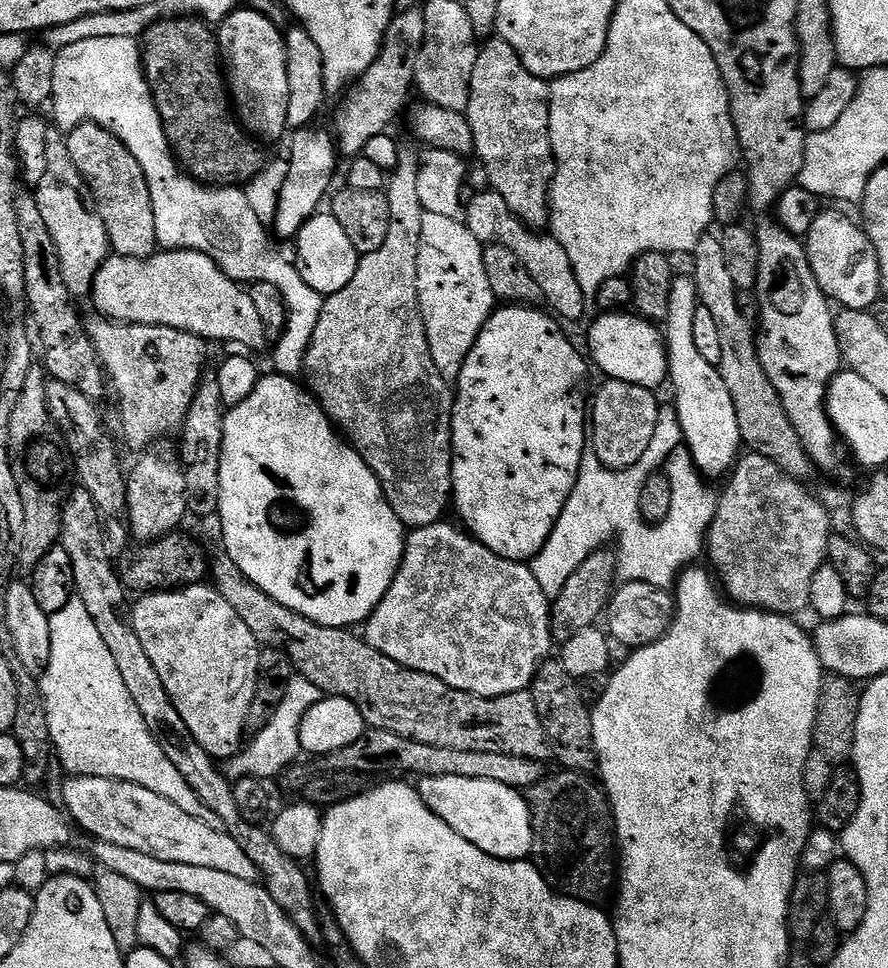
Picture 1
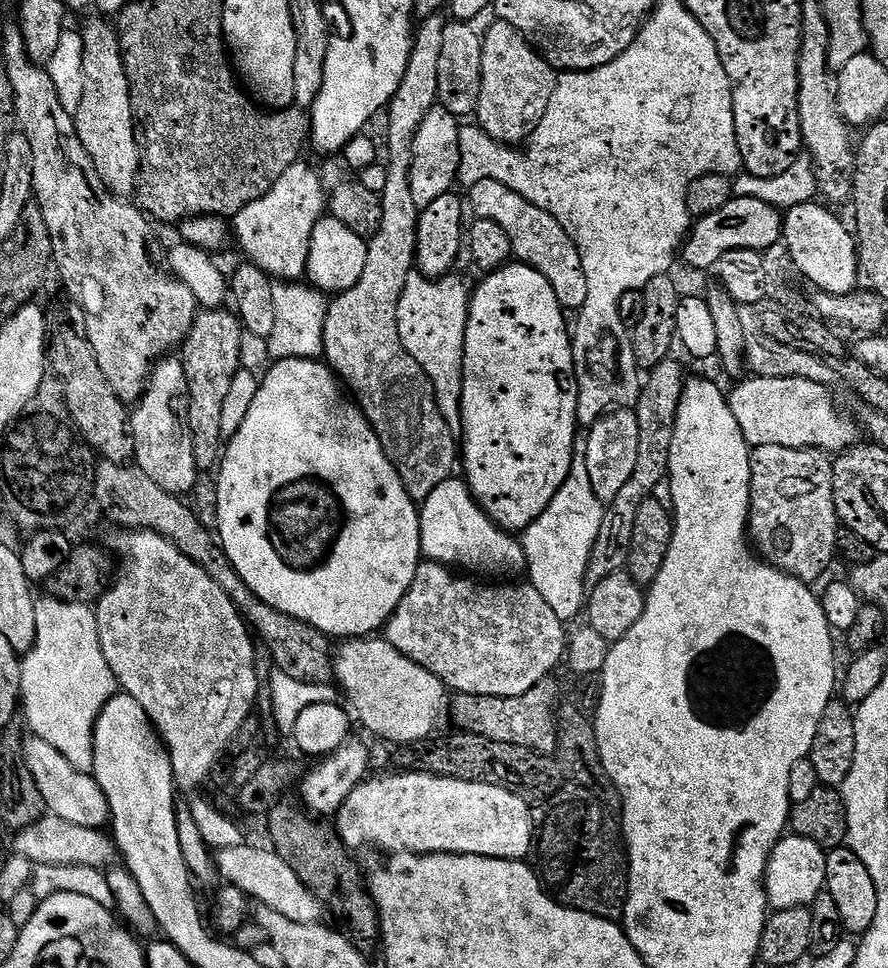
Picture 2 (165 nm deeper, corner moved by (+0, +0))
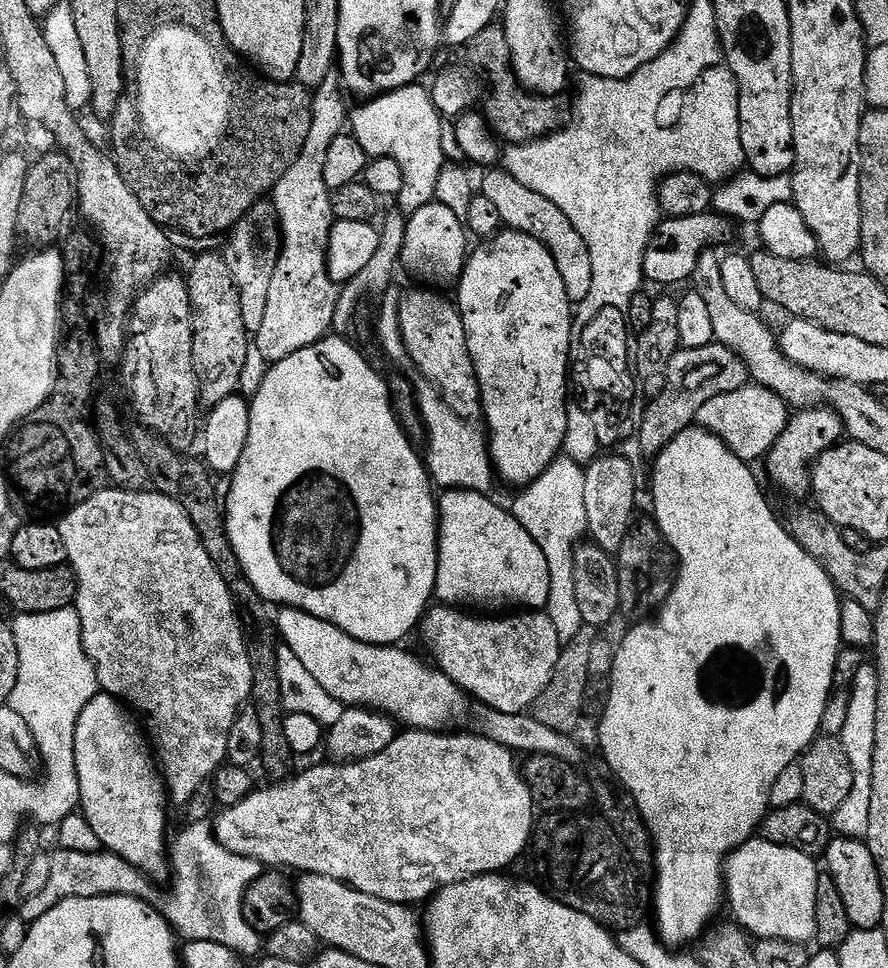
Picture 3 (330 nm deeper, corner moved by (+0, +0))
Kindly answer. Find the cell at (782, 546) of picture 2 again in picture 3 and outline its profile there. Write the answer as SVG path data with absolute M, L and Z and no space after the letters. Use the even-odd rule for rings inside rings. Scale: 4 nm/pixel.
M806 408L791 417L786 430L768 451L766 463L772 480L792 496L808 496L812 487L811 465L826 450L836 447L845 439L844 423L835 408Z

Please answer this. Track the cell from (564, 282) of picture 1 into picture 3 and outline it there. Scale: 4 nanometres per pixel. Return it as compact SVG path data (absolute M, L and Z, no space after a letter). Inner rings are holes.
M488 170L483 174L484 181L481 184L479 181L478 184L479 195L490 198L490 202L498 210L501 225L514 232L530 234L530 238L538 238L538 242L542 242L542 246L550 250L554 266L558 266L558 274L562 274L562 282L566 282L569 300L584 300L586 294L590 294L590 286L594 286L594 265L590 262L590 250L582 234L574 230L574 222L570 222L570 218L566 218L566 214L562 214L562 210L558 210L558 206L554 206L550 198L534 194L534 190L522 186L522 182L518 182L518 178L514 178L509 172Z

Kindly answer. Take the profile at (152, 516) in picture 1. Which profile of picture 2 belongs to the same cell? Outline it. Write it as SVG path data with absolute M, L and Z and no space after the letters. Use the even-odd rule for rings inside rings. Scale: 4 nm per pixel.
M164 358L153 367L148 388L131 409L130 431L136 451L135 467L141 468L146 478L162 486L162 490L181 498L195 490L198 469L188 425L188 387L183 359Z

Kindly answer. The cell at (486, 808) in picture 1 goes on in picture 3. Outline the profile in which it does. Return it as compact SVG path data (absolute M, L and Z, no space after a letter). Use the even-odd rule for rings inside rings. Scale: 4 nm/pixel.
M404 730L397 734L394 742L390 742L390 746L386 746L386 750L365 760L316 764L313 768L306 769L305 772L297 771L289 779L269 783L269 788L257 787L246 798L242 798L242 802L223 809L215 817L214 831L218 842L222 846L226 846L226 850L230 850L234 854L242 854L246 858L254 858L269 869L289 870L288 868L293 868L296 874L322 874L326 878L334 878L343 884L349 884L351 888L356 888L362 894L370 894L374 898L382 898L386 902L409 906L416 906L419 900L427 901L447 884L457 884L459 880L468 880L472 876L503 873L508 870L504 868L510 867L523 854L524 847L527 844L529 847L530 841L533 839L532 808L534 809L534 801L526 786L521 769L518 767L517 757L511 749L485 736L468 732L460 732L457 736L451 736L451 731L448 730L438 732Z

